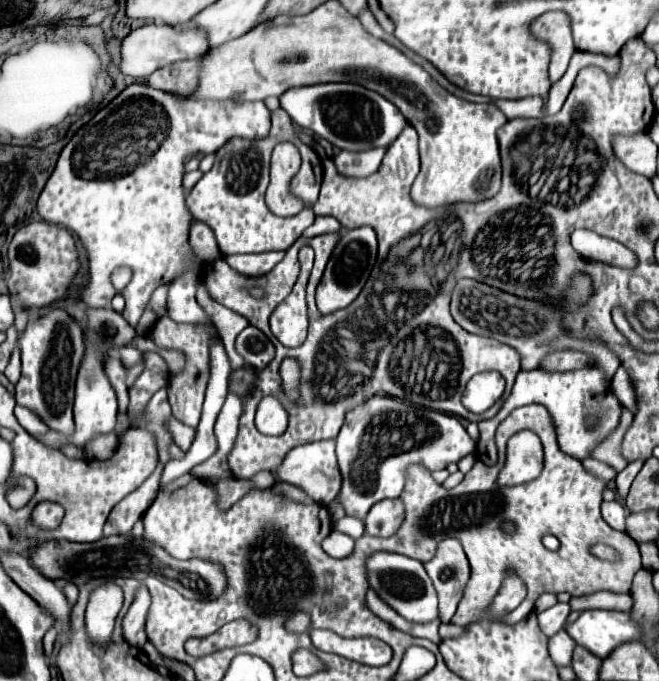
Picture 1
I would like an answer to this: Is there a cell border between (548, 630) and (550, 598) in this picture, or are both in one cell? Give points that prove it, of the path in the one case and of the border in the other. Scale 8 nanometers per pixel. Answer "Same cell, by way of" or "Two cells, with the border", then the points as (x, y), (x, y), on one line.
Two cells, with the border (537, 614), (559, 603)

